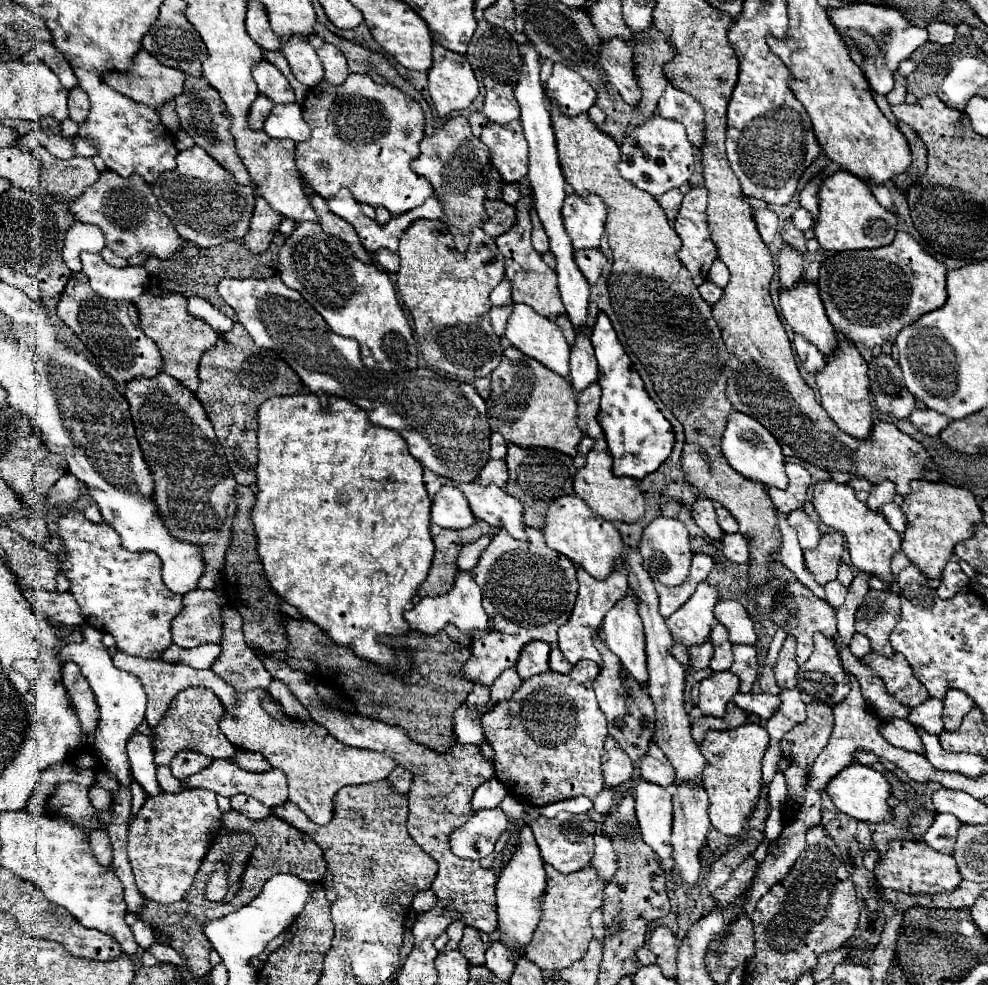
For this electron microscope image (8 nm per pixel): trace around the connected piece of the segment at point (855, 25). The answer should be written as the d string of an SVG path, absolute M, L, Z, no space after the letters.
M844 4L840 8L830 8L828 14L830 22L840 32L840 36L844 40L850 38L852 44L856 44L862 58L874 58L876 68L886 68L890 72L896 72L898 64L902 60L908 60L910 54L928 40L926 28L906 22L896 10L890 8L872 4Z

